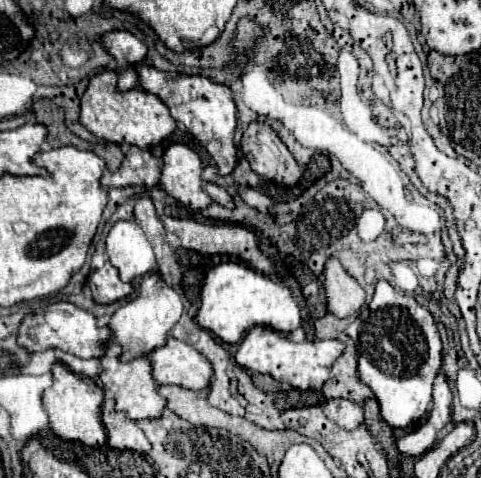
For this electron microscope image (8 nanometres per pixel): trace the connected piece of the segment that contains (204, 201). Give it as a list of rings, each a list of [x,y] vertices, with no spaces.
[[[172,144],[164,152],[162,160],[162,188],[172,198],[194,210],[204,210],[214,202],[204,190],[204,182],[200,176],[202,160],[192,148],[188,148],[186,144]]]

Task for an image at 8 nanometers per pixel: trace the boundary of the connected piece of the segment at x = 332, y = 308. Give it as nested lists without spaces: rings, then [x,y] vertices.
[[[330,256],[326,262],[324,290],[328,300],[328,312],[338,318],[346,318],[358,312],[366,300],[364,288],[342,268],[336,256]]]

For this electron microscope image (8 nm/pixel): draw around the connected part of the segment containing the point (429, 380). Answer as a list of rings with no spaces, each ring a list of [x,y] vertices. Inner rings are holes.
[[[380,280],[376,284],[372,302],[360,310],[358,318],[350,322],[344,332],[358,346],[358,374],[360,380],[372,388],[380,404],[382,418],[392,428],[408,428],[420,422],[428,412],[428,406],[432,402],[432,384],[442,368],[442,342],[432,314],[426,308],[422,308],[412,296],[400,294],[386,280]]]

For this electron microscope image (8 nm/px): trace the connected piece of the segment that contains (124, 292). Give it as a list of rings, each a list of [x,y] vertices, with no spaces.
[[[106,260],[106,264],[92,272],[88,286],[98,304],[112,304],[126,298],[132,292],[132,286],[118,278],[118,270]]]

